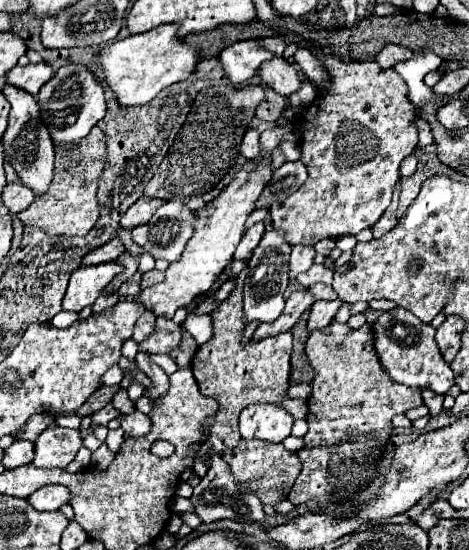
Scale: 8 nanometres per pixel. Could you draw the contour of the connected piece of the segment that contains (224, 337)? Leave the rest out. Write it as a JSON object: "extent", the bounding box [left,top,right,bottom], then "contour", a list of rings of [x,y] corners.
{"extent":[191,270,307,448],"contour":[[[243,270],[235,278],[235,288],[229,294],[227,300],[223,300],[213,312],[211,312],[211,322],[213,322],[213,338],[209,342],[199,346],[191,370],[193,376],[199,384],[199,390],[203,396],[217,398],[219,410],[205,422],[205,430],[209,436],[217,436],[223,440],[227,448],[237,446],[241,440],[239,430],[237,430],[237,420],[239,412],[247,408],[249,404],[274,403],[281,404],[287,408],[287,412],[299,420],[305,418],[307,406],[305,400],[289,400],[287,398],[287,388],[289,388],[289,358],[291,358],[291,334],[279,334],[261,342],[249,342],[247,346],[241,346],[241,286],[245,280],[247,270]]]}

